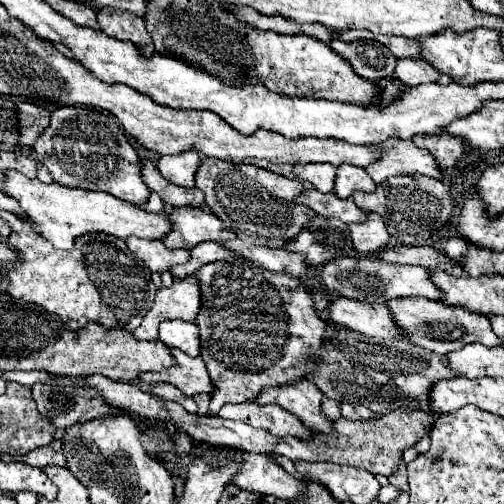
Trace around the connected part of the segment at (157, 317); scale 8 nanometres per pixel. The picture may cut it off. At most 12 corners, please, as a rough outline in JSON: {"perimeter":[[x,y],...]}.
{"perimeter":[[196,277],[156,291],[136,339],[158,339],[164,319],[194,321],[200,307]]}

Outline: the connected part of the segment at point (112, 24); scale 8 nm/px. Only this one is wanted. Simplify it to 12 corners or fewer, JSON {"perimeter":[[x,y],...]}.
{"perimeter":[[114,7],[98,9],[100,29],[130,41],[144,55],[154,43],[144,17]]}

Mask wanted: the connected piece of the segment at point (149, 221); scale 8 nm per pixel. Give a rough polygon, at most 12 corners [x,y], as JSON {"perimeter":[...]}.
{"perimeter":[[4,173],[4,193],[56,249],[104,231],[162,239],[164,215],[110,193]]}

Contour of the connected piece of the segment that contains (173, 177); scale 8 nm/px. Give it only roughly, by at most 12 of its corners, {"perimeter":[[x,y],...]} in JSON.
{"perimeter":[[198,151],[160,157],[156,167],[180,187],[194,185]]}

